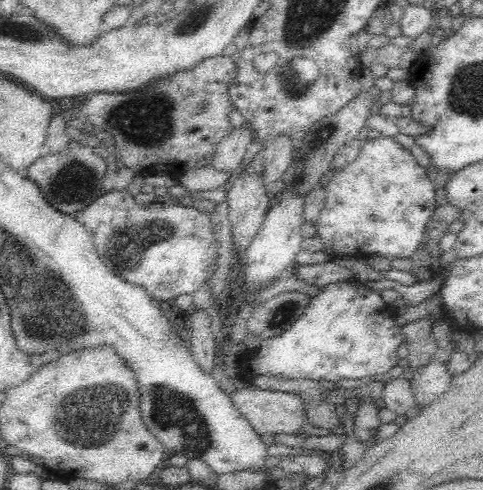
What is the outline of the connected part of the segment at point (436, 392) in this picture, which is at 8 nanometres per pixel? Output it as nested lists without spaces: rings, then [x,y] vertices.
[[[441,351],[441,355],[436,359],[432,359],[431,363],[428,363],[426,366],[413,371],[411,387],[414,391],[415,404],[420,406],[420,408],[428,406],[431,402],[434,402],[445,390],[448,390],[450,378],[452,376],[448,374],[448,371],[446,371],[445,359],[447,359],[447,355]]]

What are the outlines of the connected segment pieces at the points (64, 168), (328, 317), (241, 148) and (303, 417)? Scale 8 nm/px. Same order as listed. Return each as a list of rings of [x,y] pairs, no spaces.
[[[72,141],[67,151],[44,154],[24,170],[24,178],[34,182],[49,206],[61,214],[76,214],[107,193],[103,186],[106,161],[94,153],[89,145]]]
[[[338,281],[326,285],[320,294],[312,298],[304,315],[296,320],[285,332],[274,338],[261,340],[259,348],[247,352],[236,364],[237,376],[252,381],[260,376],[277,379],[312,379],[336,382],[342,378],[360,380],[374,374],[384,374],[396,366],[399,360],[398,346],[405,340],[401,330],[390,318],[387,304],[380,292],[362,287],[362,282]]]
[[[245,122],[241,128],[233,128],[232,134],[219,142],[210,165],[222,173],[224,171],[231,173],[236,170],[244,158],[246,148],[251,144],[250,138],[252,134],[250,134],[248,123]]]
[[[251,386],[250,388],[236,390],[236,392],[229,395],[234,403],[234,406],[236,407],[236,410],[239,410],[239,413],[244,416],[246,420],[248,420],[248,422],[256,429],[256,432],[259,432],[260,435],[298,435],[300,432],[303,432],[302,430],[304,424],[308,423],[305,403],[298,395],[292,392],[264,390],[257,386]]]

